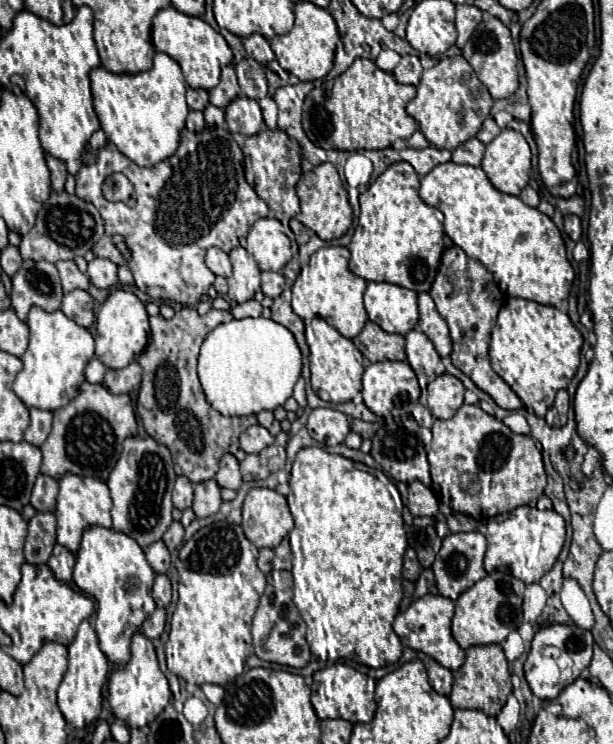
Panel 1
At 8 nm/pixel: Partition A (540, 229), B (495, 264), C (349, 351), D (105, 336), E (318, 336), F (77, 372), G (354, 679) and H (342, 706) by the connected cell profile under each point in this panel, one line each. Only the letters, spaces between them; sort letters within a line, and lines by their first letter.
A B
C E
D
F
G H

